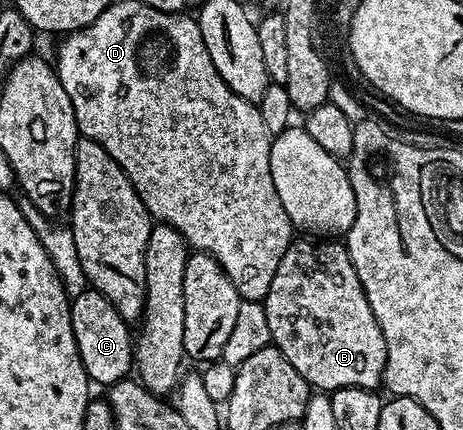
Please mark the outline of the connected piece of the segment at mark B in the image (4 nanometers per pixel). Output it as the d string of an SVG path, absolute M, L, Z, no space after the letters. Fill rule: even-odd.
M311 238L292 239L291 245L285 250L281 258L281 266L277 266L277 274L273 274L273 282L269 286L269 294L266 300L262 301L265 314L268 316L269 334L271 335L270 343L289 358L293 370L305 378L312 389L322 390L330 394L336 388L370 388L378 389L383 384L383 371L387 362L387 343L385 334L381 334L381 326L377 324L377 318L373 316L373 310L369 306L369 298L365 298L365 290L361 286L361 278L357 278L357 270L353 270L353 262L349 258L346 247L339 244L314 244Z

